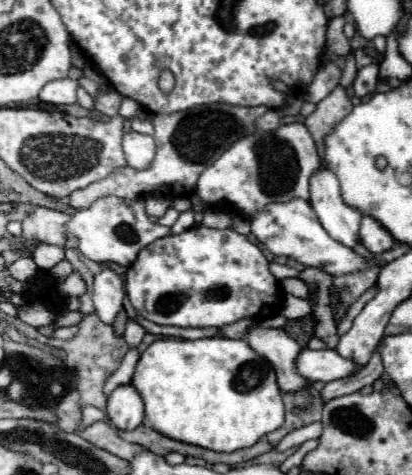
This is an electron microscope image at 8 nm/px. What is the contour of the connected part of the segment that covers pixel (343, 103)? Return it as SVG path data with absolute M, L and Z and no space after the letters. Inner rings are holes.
M337 86L327 98L323 98L317 104L315 112L305 118L305 126L309 128L309 132L311 132L313 140L315 140L321 156L323 156L323 136L327 132L331 132L331 128L339 120L343 120L343 116L347 116L347 112L351 112L351 108L353 108L353 104L347 98L345 88Z

